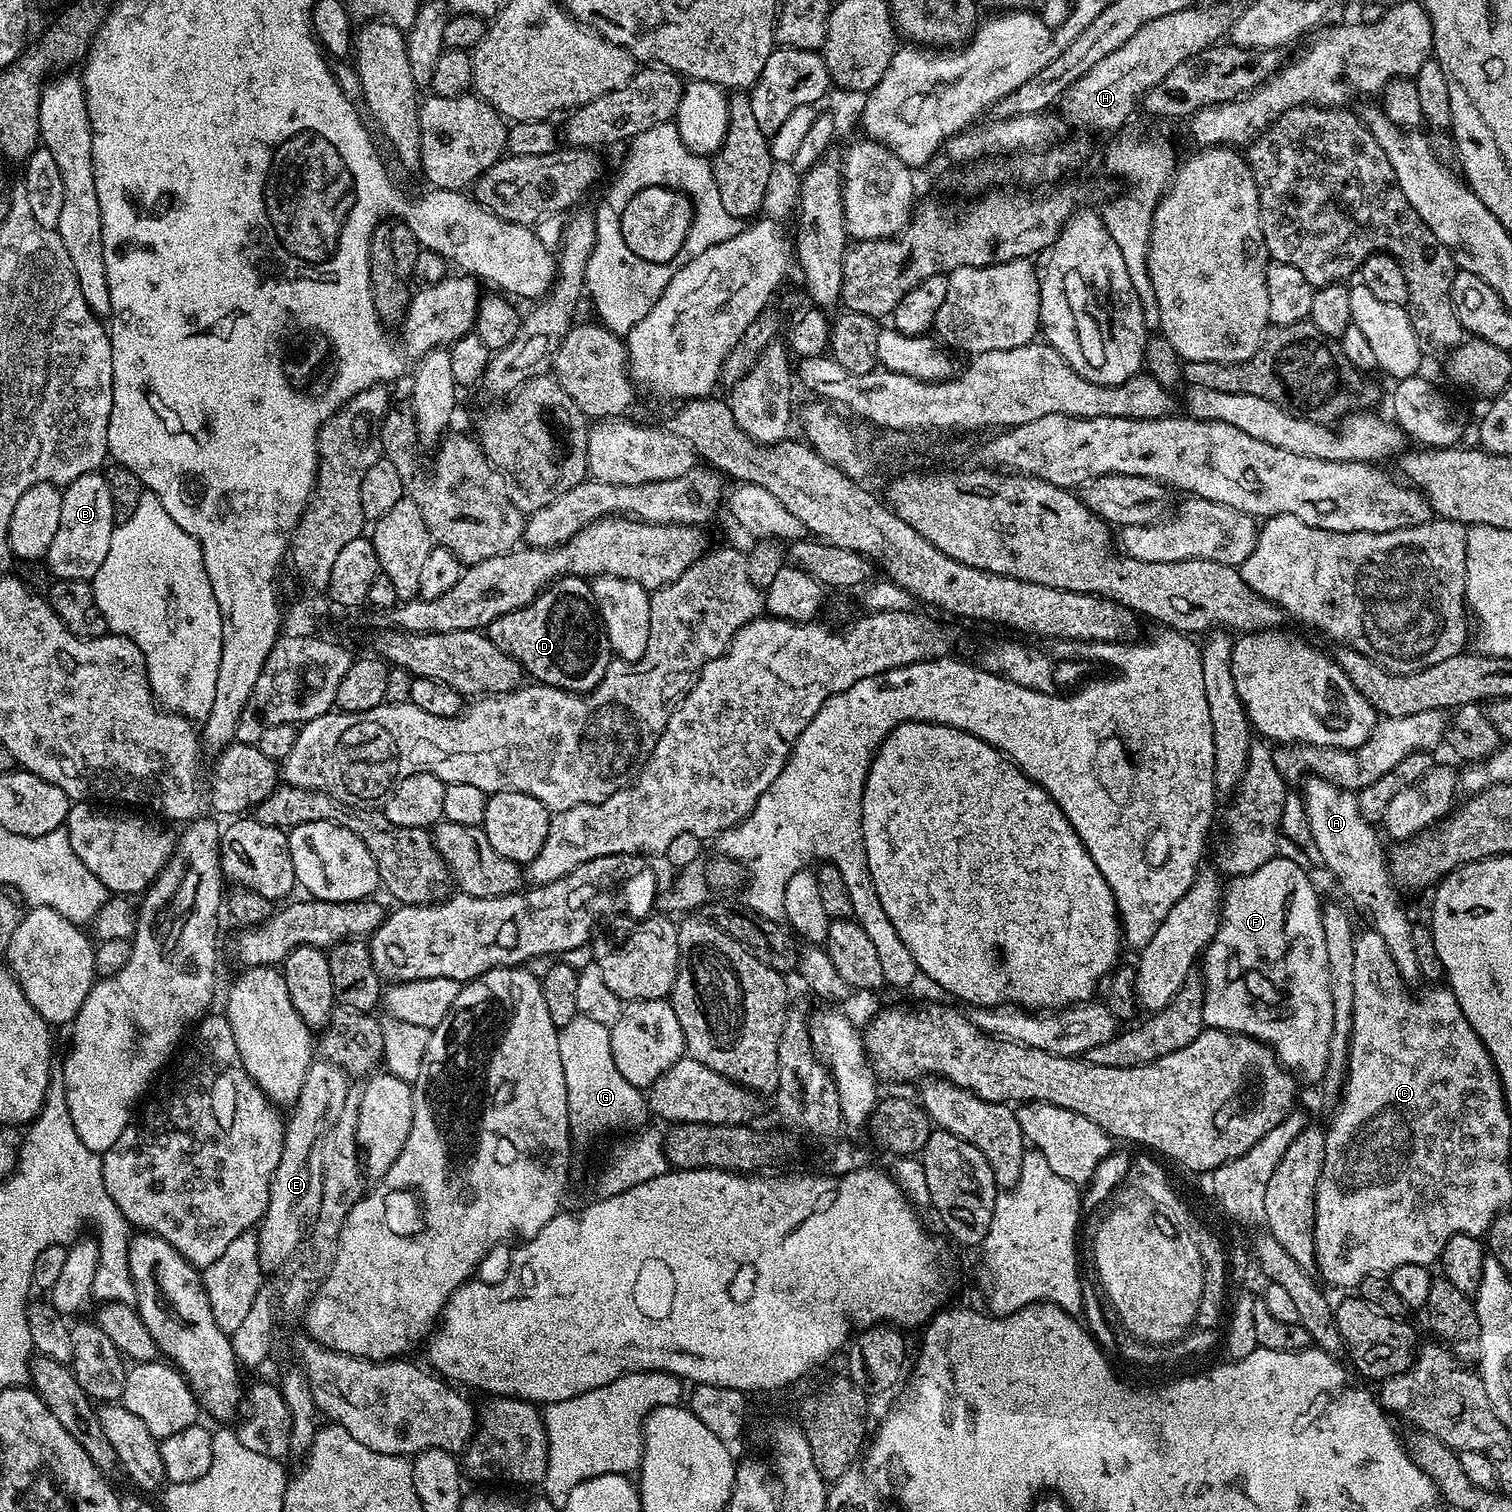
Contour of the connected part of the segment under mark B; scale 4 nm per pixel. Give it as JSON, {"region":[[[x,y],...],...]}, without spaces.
{"region":[[[97,470],[87,472],[78,478],[74,478],[63,489],[61,494],[62,514],[58,523],[58,530],[55,531],[54,542],[50,542],[50,550],[46,557],[48,571],[58,580],[86,580],[92,581],[102,567],[106,559],[106,550],[110,550],[110,538],[112,529],[118,521],[114,514],[114,502],[110,502],[110,486],[106,486],[104,472]]]}

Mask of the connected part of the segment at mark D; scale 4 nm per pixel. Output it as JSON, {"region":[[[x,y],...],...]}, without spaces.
{"region":[[[562,576],[553,580],[540,595],[535,596],[525,608],[514,610],[510,614],[502,614],[502,618],[494,618],[486,629],[488,639],[498,646],[498,650],[508,653],[525,673],[532,675],[533,681],[549,684],[567,692],[588,692],[606,674],[608,664],[614,659],[614,653],[604,625],[600,622],[600,613],[596,610],[596,599],[592,593],[592,585],[583,576]]]}

